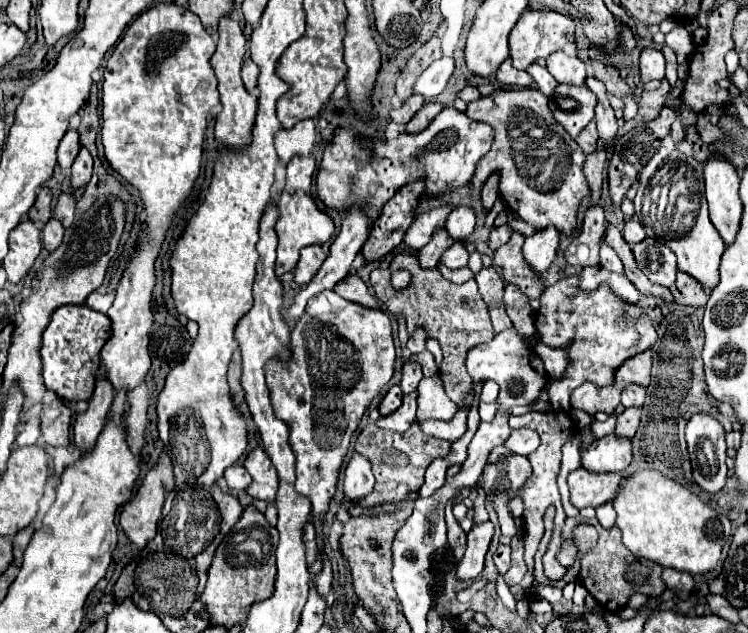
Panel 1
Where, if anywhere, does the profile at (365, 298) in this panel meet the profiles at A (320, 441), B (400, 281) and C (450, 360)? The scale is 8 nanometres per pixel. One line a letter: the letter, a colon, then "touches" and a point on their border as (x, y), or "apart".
A: touches (353, 301)
B: apart
C: touches (378, 300)

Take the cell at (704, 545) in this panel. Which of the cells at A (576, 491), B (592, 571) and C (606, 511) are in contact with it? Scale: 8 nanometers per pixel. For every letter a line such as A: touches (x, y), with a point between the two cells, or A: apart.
A: touches (618, 487)
B: touches (632, 552)
C: touches (614, 511)

